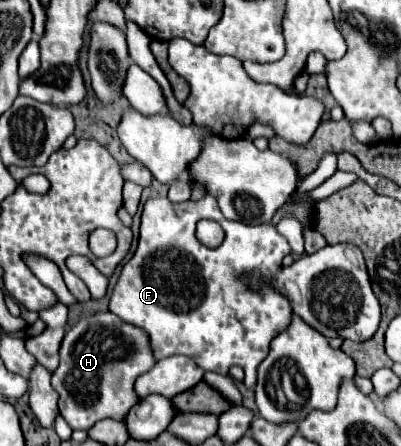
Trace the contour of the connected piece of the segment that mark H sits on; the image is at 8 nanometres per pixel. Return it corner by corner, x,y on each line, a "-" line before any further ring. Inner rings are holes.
112,312
82,318
66,332
60,346
60,366
52,372
52,386
60,396
60,414
72,430
90,430
104,418
122,420
138,402
134,380
154,364
148,338
136,326
120,322

